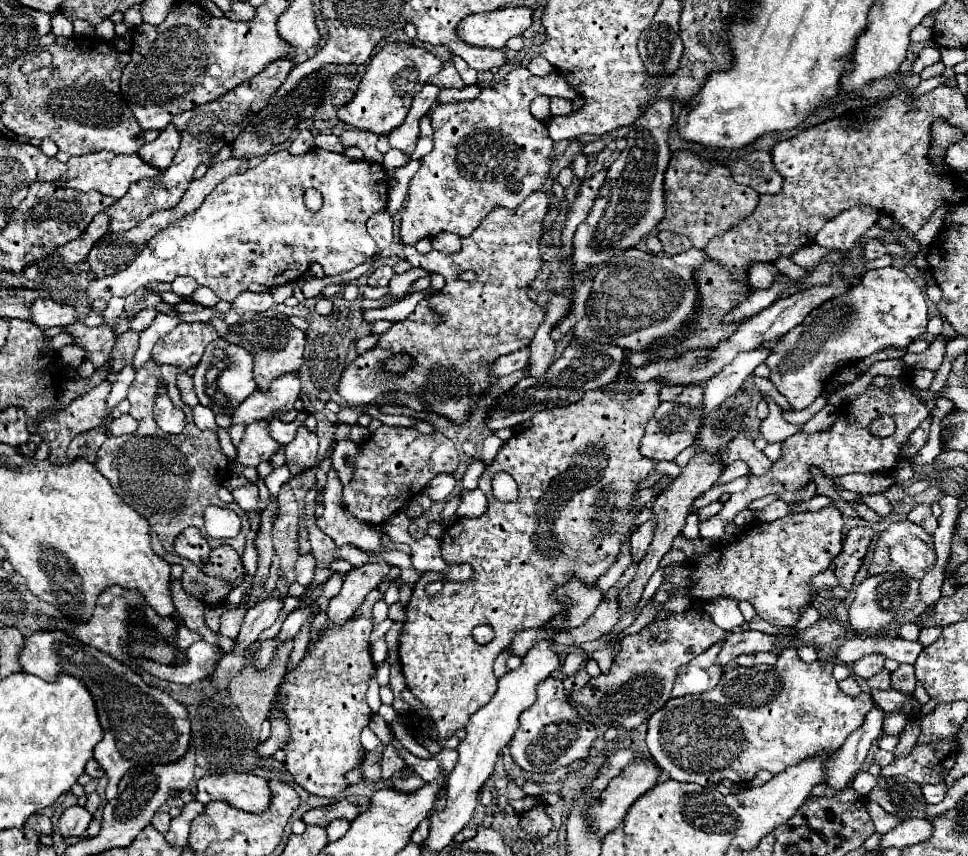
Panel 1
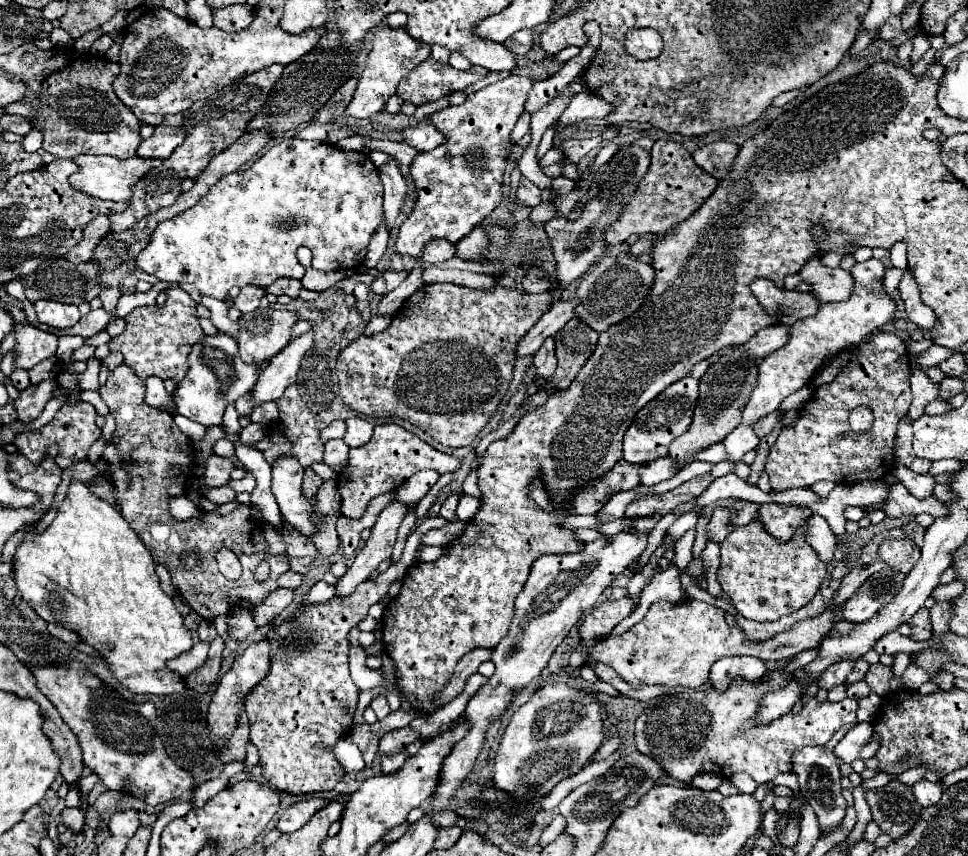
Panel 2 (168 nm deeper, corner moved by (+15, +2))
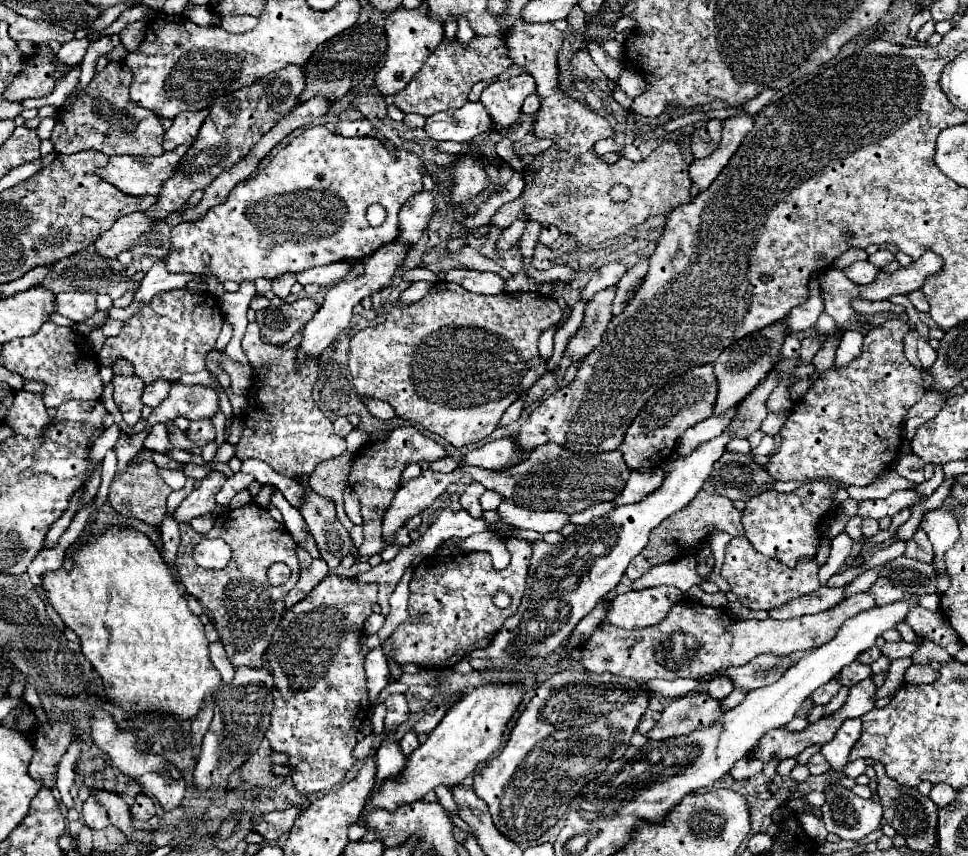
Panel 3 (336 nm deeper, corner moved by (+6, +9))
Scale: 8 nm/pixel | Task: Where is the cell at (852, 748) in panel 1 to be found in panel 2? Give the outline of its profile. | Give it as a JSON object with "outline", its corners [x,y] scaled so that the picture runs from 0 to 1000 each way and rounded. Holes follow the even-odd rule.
{"outline":[[[832,873],[819,882],[819,901],[825,908],[825,922],[830,931],[840,943],[848,971],[861,971],[869,964],[875,945],[875,936],[869,929],[869,903],[867,903],[867,887],[863,880],[852,877],[850,873]]]}

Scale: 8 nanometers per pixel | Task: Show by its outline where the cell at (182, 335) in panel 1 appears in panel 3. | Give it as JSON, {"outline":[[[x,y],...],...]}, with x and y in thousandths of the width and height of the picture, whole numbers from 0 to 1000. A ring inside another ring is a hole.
{"outline":[[[192,336],[167,341],[159,346],[153,357],[128,376],[126,388],[120,395],[112,395],[101,414],[101,425],[116,428],[118,421],[130,418],[138,425],[140,439],[151,449],[163,442],[182,446],[188,437],[200,437],[211,432],[211,416],[223,402],[229,381],[229,364],[223,346],[198,343]]]}

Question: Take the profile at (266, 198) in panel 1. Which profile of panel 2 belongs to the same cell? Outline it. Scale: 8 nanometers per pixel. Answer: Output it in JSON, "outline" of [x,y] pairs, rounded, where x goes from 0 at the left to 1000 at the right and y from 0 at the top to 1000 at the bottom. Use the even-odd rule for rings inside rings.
{"outline":[[[301,160],[278,172],[257,197],[232,204],[201,242],[189,246],[181,256],[164,261],[156,284],[142,298],[142,312],[160,321],[164,328],[193,328],[210,345],[232,349],[241,333],[265,333],[274,338],[288,324],[311,326],[315,312],[307,303],[309,289],[321,291],[323,314],[369,314],[375,310],[381,279],[394,261],[396,216],[381,181],[352,176],[332,165]]]}

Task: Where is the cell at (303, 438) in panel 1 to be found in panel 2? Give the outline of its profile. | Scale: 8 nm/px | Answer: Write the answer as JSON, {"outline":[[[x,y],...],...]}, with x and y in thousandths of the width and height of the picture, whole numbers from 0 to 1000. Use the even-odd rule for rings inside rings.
{"outline":[[[294,534],[288,536],[282,543],[282,560],[280,560],[280,571],[284,578],[284,585],[290,595],[292,606],[303,613],[309,623],[313,623],[315,627],[321,630],[321,634],[327,639],[327,644],[334,651],[344,651],[350,644],[350,627],[346,620],[346,611],[350,606],[350,590],[352,590],[352,581],[350,581],[350,571],[345,561],[340,561],[332,568],[323,583],[315,583],[311,576],[311,564],[313,564],[313,548],[309,543],[309,539],[305,534]]]}

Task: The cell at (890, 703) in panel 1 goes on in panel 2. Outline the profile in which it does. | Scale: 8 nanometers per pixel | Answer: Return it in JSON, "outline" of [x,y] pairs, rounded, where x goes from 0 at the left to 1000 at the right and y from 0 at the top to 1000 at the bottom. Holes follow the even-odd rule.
{"outline":[[[883,796],[883,798],[875,798],[875,814],[879,817],[887,817],[887,814],[896,814],[900,810],[898,800],[894,796]]]}

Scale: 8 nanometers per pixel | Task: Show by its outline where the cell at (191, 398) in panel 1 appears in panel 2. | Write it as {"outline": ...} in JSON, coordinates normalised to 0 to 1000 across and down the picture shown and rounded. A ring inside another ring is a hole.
{"outline":[[[154,440],[150,443],[150,471],[154,471],[156,475],[175,475],[177,480],[181,480],[181,471],[177,466],[177,461],[170,457],[168,445],[164,440]]]}

